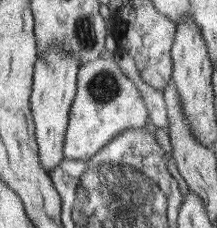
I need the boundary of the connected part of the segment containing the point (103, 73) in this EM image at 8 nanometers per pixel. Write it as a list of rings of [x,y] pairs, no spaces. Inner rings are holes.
[[[112,57],[84,63],[77,75],[77,83],[81,84],[81,89],[77,90],[71,117],[68,118],[68,129],[64,138],[64,161],[87,161],[123,131],[146,128],[149,125],[150,115],[141,90],[134,87],[135,82],[123,74]]]

